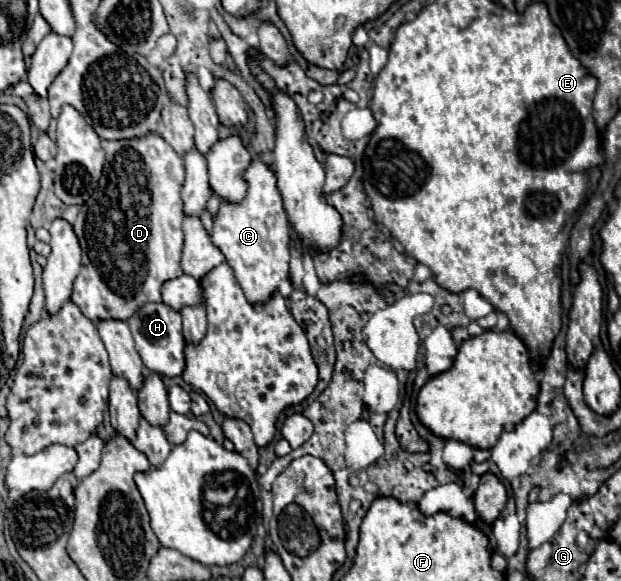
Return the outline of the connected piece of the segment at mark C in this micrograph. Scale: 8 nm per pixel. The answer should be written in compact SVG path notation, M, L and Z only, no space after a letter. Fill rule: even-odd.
M259 155L251 157L249 167L243 171L243 179L247 181L245 199L239 203L221 199L219 211L213 219L211 239L233 267L245 297L251 303L263 303L273 295L279 281L289 277L289 221L281 205L275 173Z

